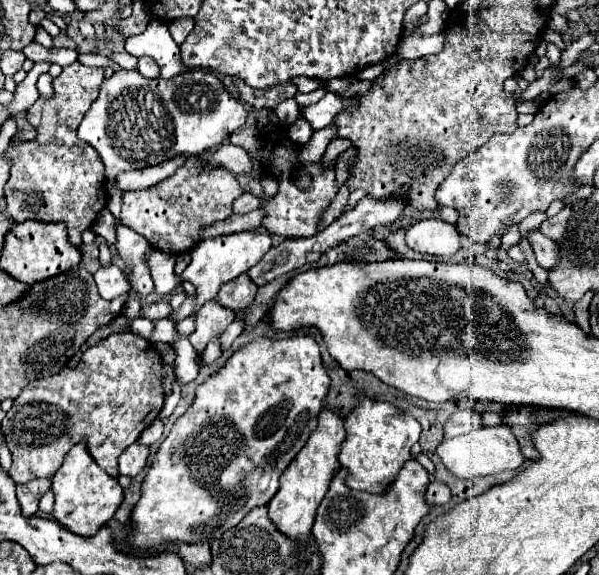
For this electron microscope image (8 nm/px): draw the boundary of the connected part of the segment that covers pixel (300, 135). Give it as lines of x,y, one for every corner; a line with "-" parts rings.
299,118
293,126
289,126
287,132
289,132
287,136
293,138
295,144
305,144
305,140
311,138
311,126
309,126
309,122
305,122
303,118

